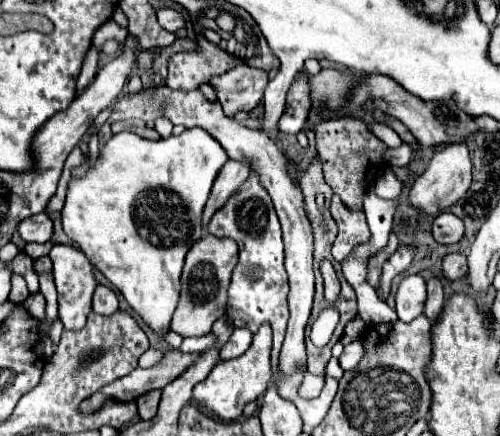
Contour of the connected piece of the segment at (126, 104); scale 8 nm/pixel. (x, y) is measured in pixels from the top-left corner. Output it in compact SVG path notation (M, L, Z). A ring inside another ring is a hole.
M152 86L142 88L138 94L124 94L112 110L112 120L126 120L126 118L140 118L144 122L156 122L160 116L168 118L172 124L180 124L184 128L204 128L214 140L220 142L220 146L226 150L228 158L232 160L244 160L250 162L252 170L258 172L262 186L268 190L276 214L282 224L284 232L284 244L286 244L286 272L288 272L288 308L290 308L290 320L286 330L286 340L280 352L280 370L282 374L294 374L298 372L296 366L306 362L306 348L304 348L304 328L310 318L312 310L312 296L314 296L314 270L312 270L312 226L304 208L304 196L300 190L300 184L290 176L288 162L284 152L260 130L246 128L238 124L234 118L228 118L222 112L220 102L210 102L204 98L200 90L170 90L168 86Z

